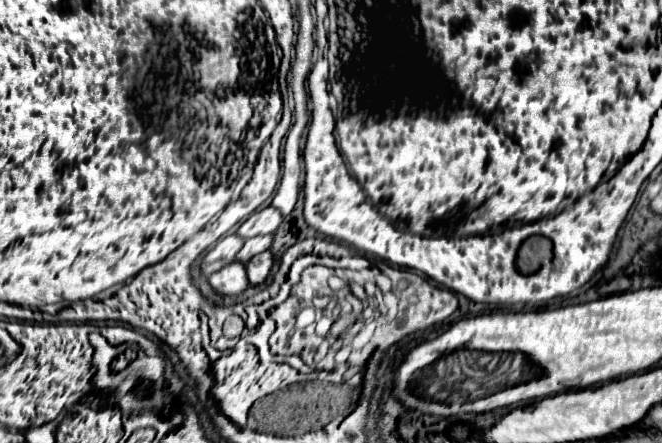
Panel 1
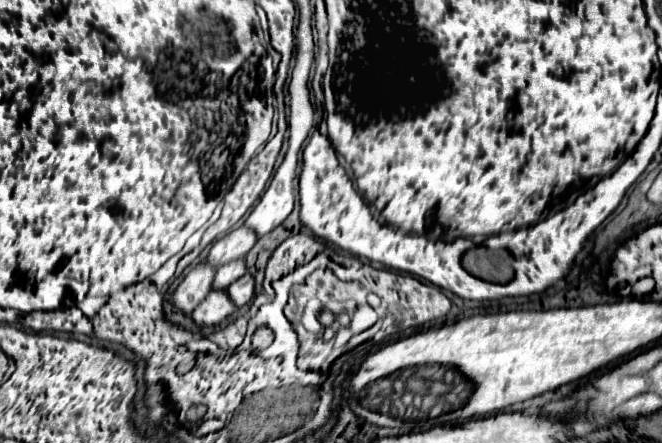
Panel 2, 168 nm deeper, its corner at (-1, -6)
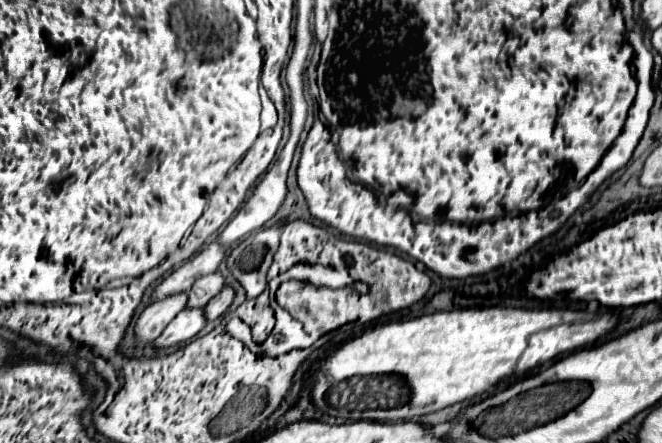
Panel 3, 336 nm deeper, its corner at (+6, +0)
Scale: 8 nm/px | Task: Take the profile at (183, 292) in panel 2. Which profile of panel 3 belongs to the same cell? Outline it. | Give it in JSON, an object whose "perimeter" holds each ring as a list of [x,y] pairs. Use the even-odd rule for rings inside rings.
{"perimeter":[[[171,294],[159,302],[153,302],[149,304],[139,322],[137,322],[137,332],[135,332],[135,338],[139,342],[151,342],[155,340],[163,330],[165,326],[187,306],[187,294]]]}

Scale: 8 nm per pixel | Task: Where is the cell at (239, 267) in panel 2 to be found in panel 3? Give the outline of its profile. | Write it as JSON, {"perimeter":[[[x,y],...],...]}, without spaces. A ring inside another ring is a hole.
{"perimeter":[[[213,272],[213,274],[207,274],[207,276],[199,278],[199,280],[195,280],[195,284],[189,290],[187,306],[189,308],[205,306],[223,286],[225,286],[225,278],[223,278],[221,272]]]}

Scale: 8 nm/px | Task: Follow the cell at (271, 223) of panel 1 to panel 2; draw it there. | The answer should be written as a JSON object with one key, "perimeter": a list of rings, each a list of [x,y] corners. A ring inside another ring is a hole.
{"perimeter":[[[236,228],[232,232],[228,232],[226,236],[222,236],[208,252],[208,256],[204,258],[206,264],[210,264],[212,268],[220,268],[222,264],[234,262],[244,258],[250,248],[256,244],[256,234],[250,228]]]}

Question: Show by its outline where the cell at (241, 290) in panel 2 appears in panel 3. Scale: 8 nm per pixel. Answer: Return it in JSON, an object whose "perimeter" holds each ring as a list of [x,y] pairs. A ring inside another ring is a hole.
{"perimeter":[[[223,286],[223,290],[217,296],[213,296],[211,302],[207,302],[207,306],[205,306],[207,320],[221,318],[227,312],[227,308],[231,306],[233,298],[235,298],[235,290],[231,286]]]}

